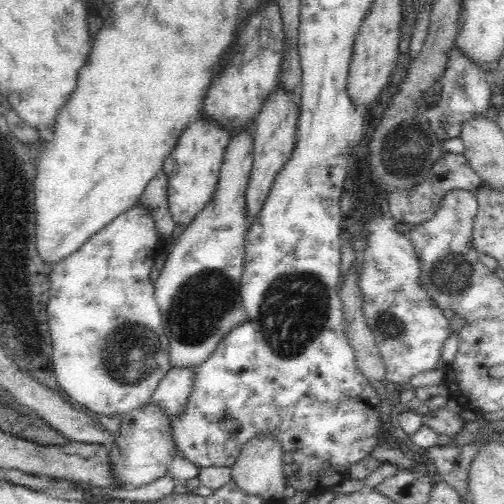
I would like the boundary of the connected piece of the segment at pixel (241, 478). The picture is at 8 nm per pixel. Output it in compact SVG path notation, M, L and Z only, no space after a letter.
M259 433L244 444L236 463L231 467L233 480L244 492L262 499L282 499L286 484L283 472L284 451L280 441L272 433Z

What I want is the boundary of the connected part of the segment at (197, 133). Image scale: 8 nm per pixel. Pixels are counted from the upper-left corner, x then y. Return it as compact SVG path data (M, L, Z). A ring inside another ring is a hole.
M200 117L200 120L178 136L176 146L164 158L162 169L167 176L168 210L176 226L188 227L194 217L213 199L231 137L222 125L210 123Z

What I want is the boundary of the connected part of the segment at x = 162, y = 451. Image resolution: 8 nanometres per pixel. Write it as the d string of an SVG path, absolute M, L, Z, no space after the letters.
M151 401L121 415L120 429L109 452L111 472L116 485L142 486L168 474L177 446L169 416Z

